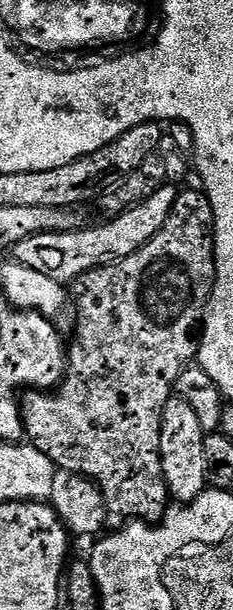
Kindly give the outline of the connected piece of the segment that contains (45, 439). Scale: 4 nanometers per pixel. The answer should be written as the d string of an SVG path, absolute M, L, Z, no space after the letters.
M193 189L178 192L175 203L171 207L171 215L167 223L146 245L141 245L135 255L127 255L127 259L116 261L110 265L100 265L89 273L82 274L72 282L71 301L77 304L77 338L73 346L67 349L67 364L65 375L61 384L52 391L29 391L19 401L21 410L21 423L24 436L28 444L33 445L47 459L51 459L58 469L67 469L72 473L82 473L84 477L95 479L101 489L105 500L105 511L110 526L120 527L131 521L144 521L156 523L165 515L166 509L170 508L171 498L169 488L165 486L165 477L161 474L161 452L159 451L159 439L161 438L161 412L163 407L174 396L177 376L182 368L194 360L197 356L198 338L195 334L202 324L205 310L209 308L209 298L213 295L213 283L217 280L217 263L213 251L213 208L204 192Z

